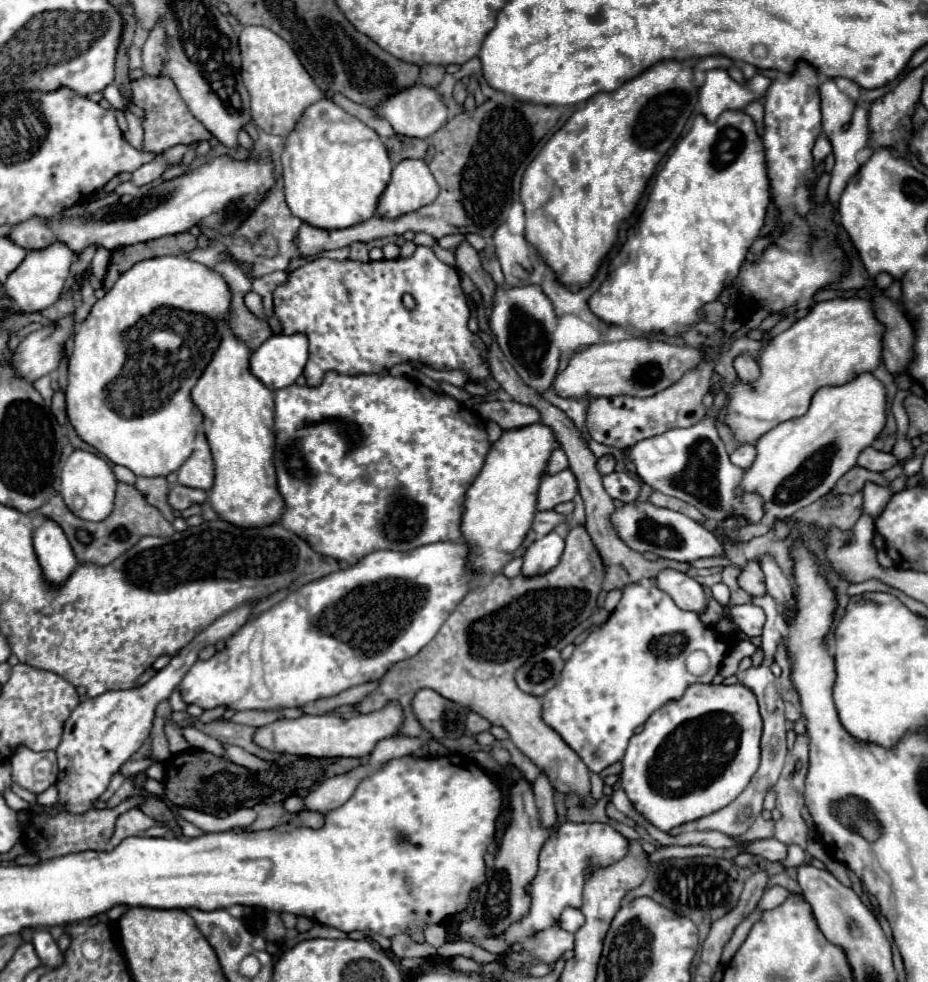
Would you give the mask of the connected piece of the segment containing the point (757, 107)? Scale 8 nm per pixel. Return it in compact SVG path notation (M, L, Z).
M751 101L745 109L743 109L753 121L755 121L755 127L757 127L757 133L763 135L763 115L765 115L765 109L763 109L763 101Z

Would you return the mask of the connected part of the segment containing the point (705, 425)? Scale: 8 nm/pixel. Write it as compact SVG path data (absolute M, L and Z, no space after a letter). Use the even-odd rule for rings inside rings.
M717 387L715 405L711 411L707 411L707 417L703 417L699 425L693 425L687 429L671 429L663 435L643 439L627 447L623 455L635 465L637 477L643 483L647 483L653 491L659 491L695 505L709 519L723 521L725 517L741 515L741 517L747 517L749 521L759 521L763 515L761 497L751 493L743 493L741 497L735 497L733 493L745 471L741 467L735 467L729 461L725 445L719 439L719 433L715 427L715 417L725 405L725 399L727 399L727 393L721 387Z

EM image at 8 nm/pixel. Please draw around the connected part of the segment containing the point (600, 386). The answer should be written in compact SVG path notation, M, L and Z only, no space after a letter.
M625 339L617 343L595 343L577 351L565 371L555 373L551 391L563 399L591 401L597 397L651 397L671 387L681 379L681 375L703 361L703 353L693 347L677 347L665 341L651 339Z

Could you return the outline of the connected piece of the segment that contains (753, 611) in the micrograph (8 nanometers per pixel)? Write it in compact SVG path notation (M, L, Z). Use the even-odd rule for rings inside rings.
M735 605L735 607L725 607L727 615L735 625L747 635L747 637L761 637L763 623L765 623L765 613L757 605Z

